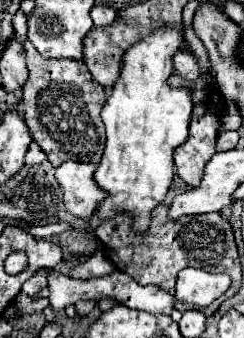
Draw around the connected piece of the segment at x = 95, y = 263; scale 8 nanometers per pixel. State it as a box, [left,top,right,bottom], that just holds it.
[70,250,114,280]

